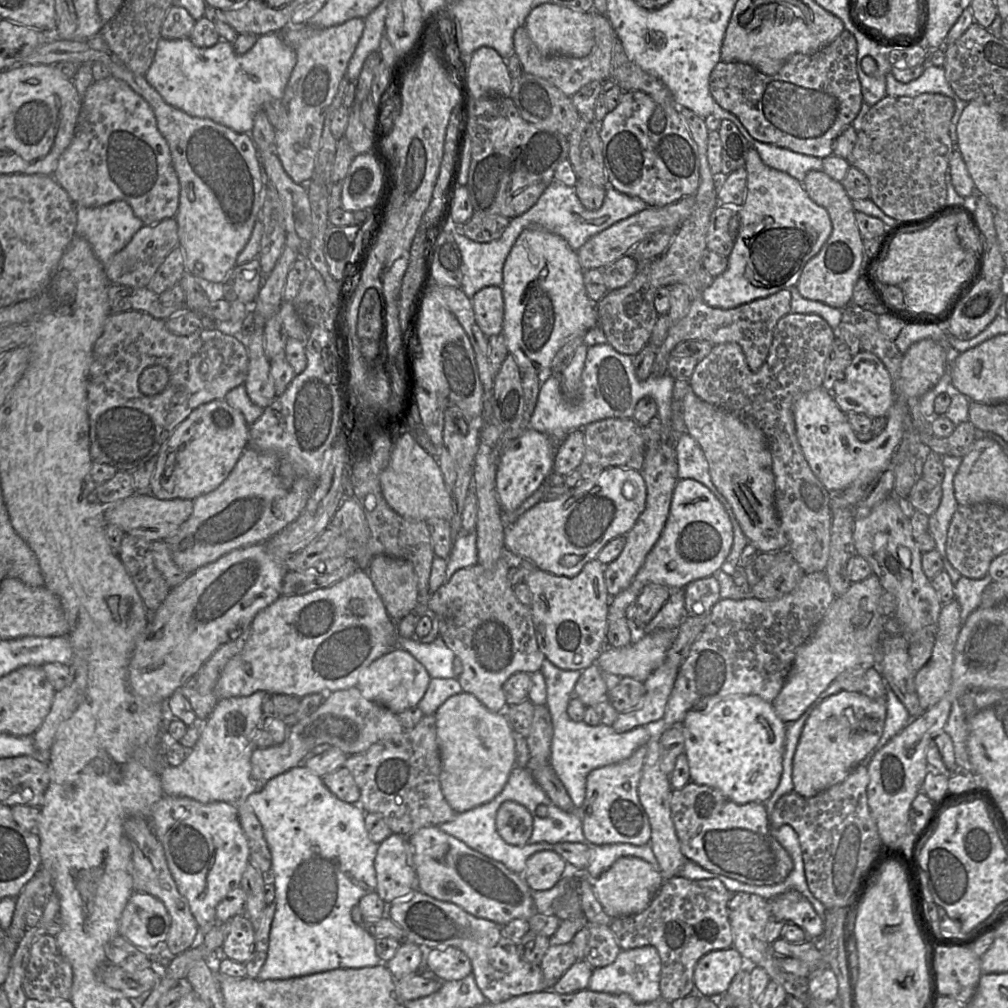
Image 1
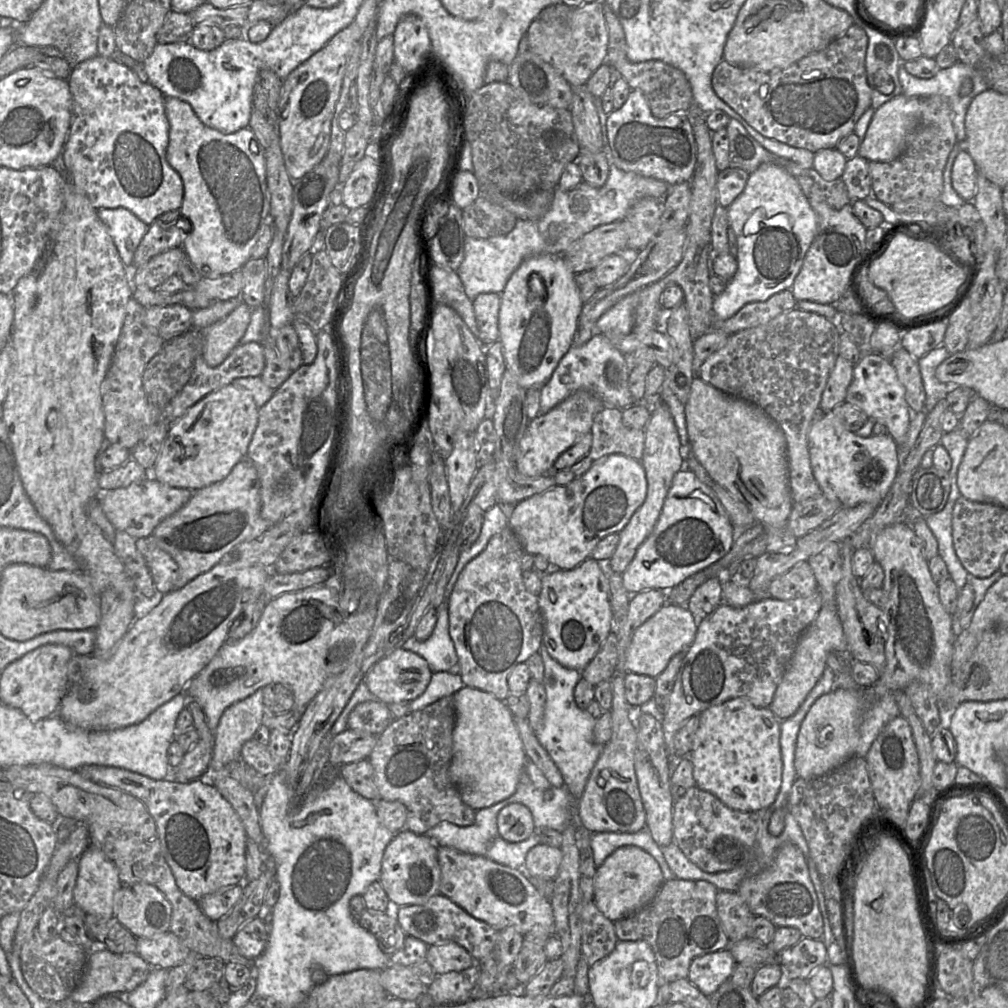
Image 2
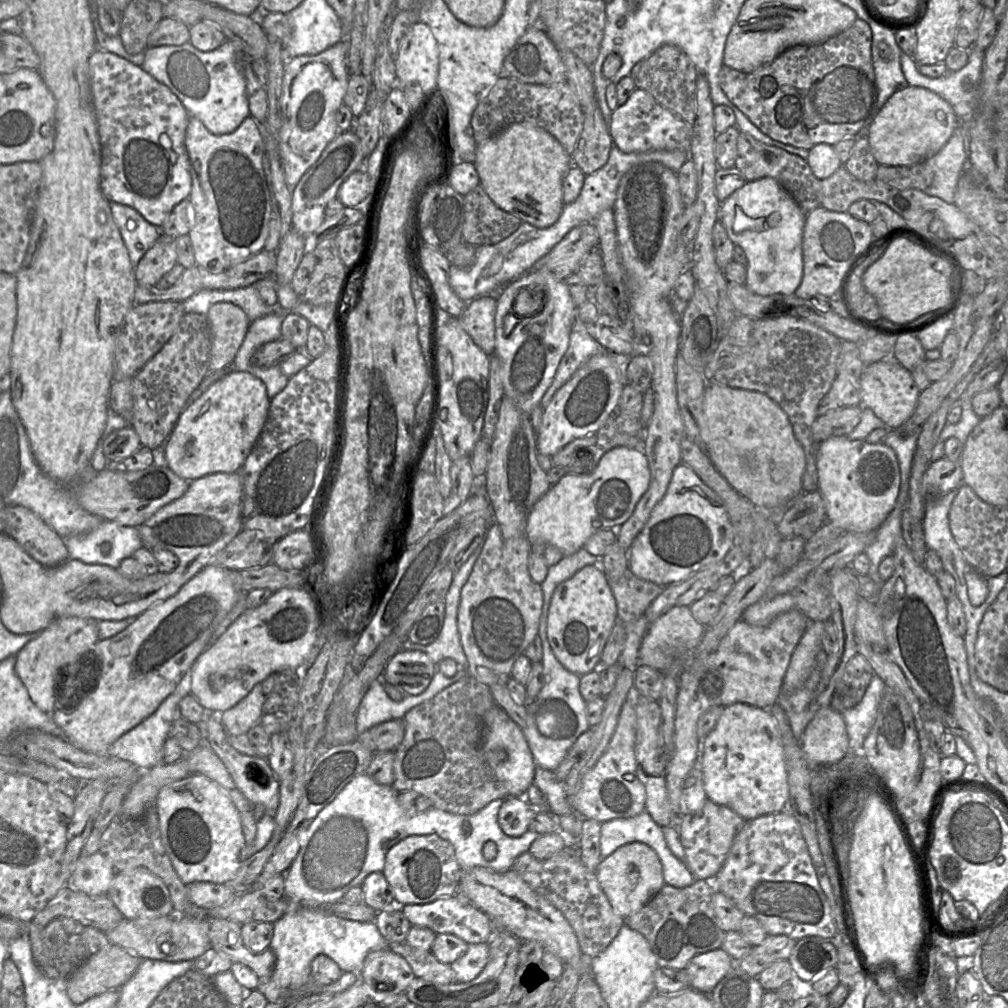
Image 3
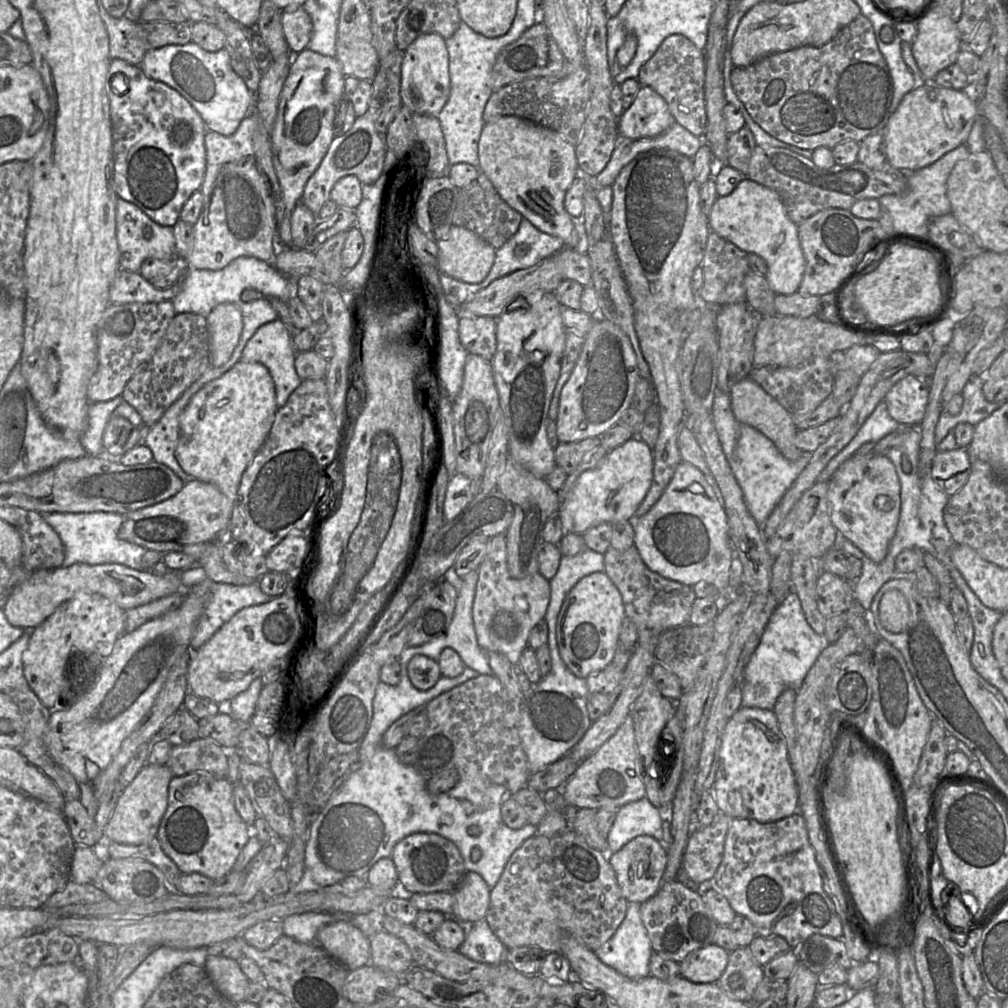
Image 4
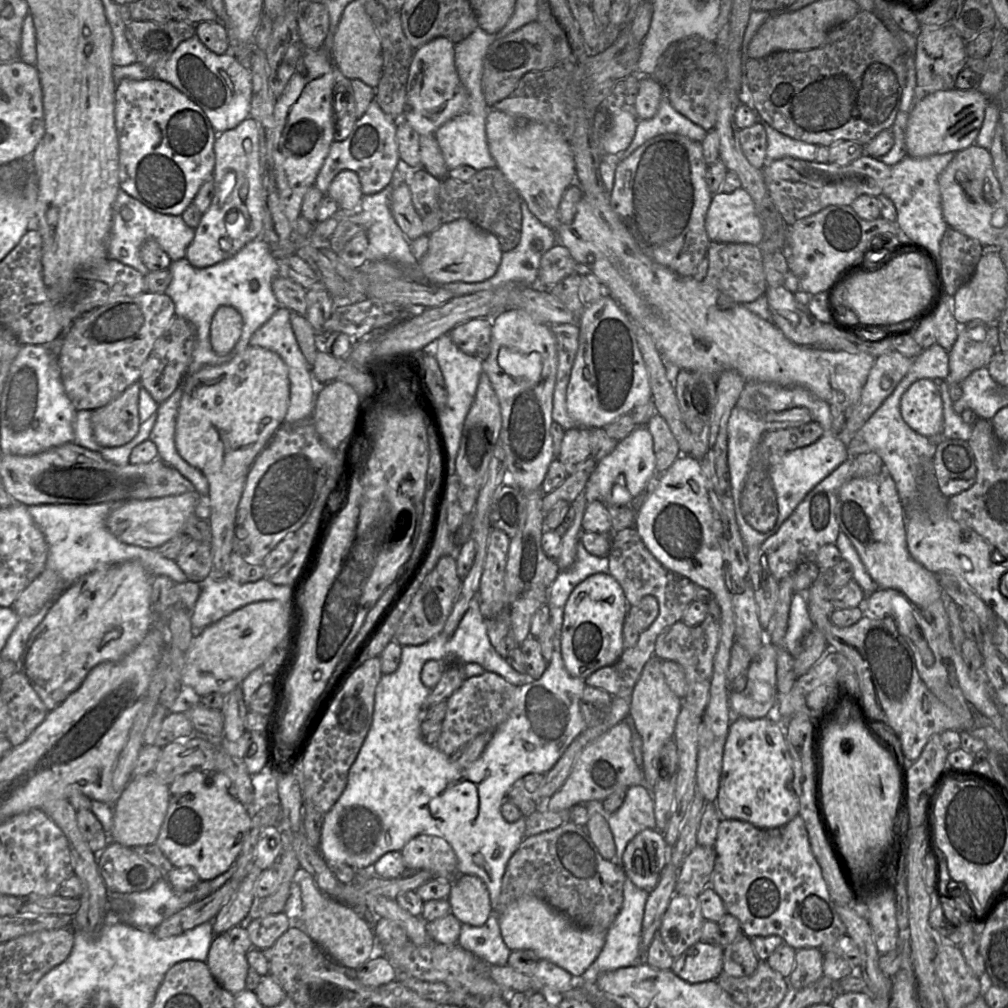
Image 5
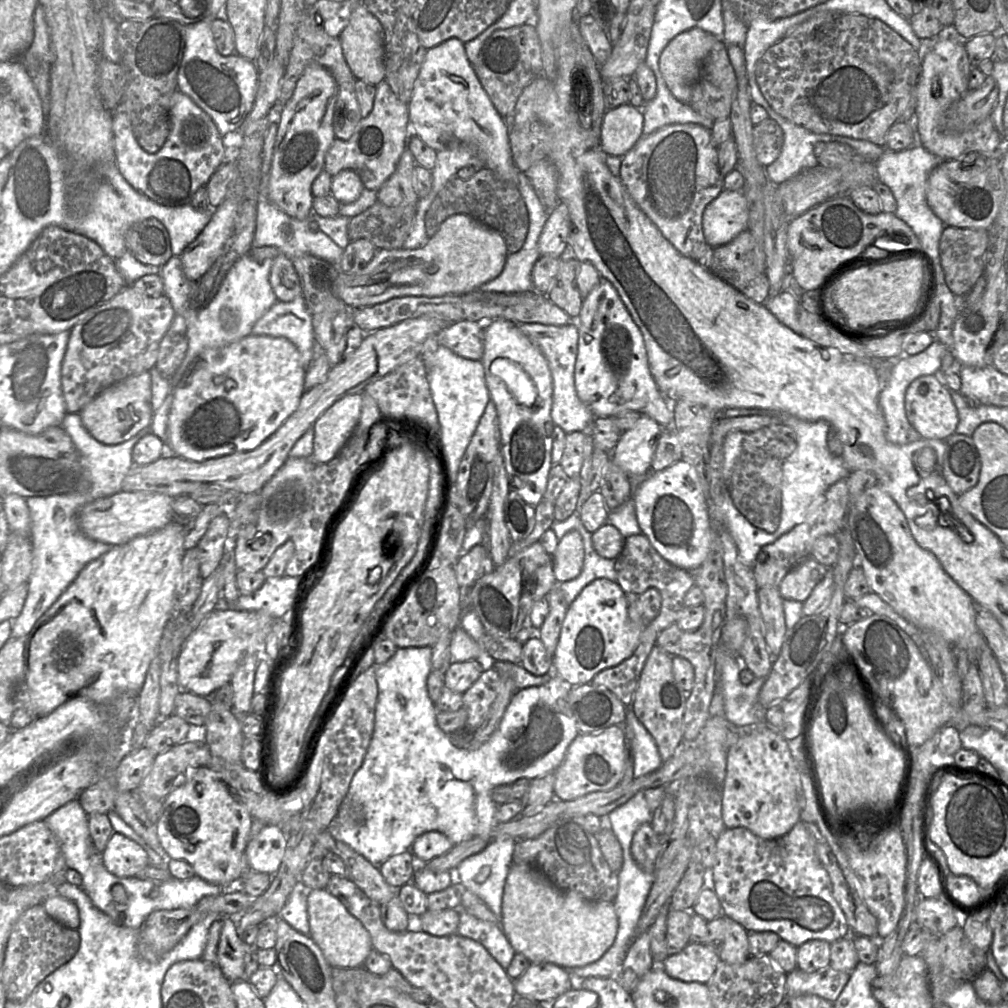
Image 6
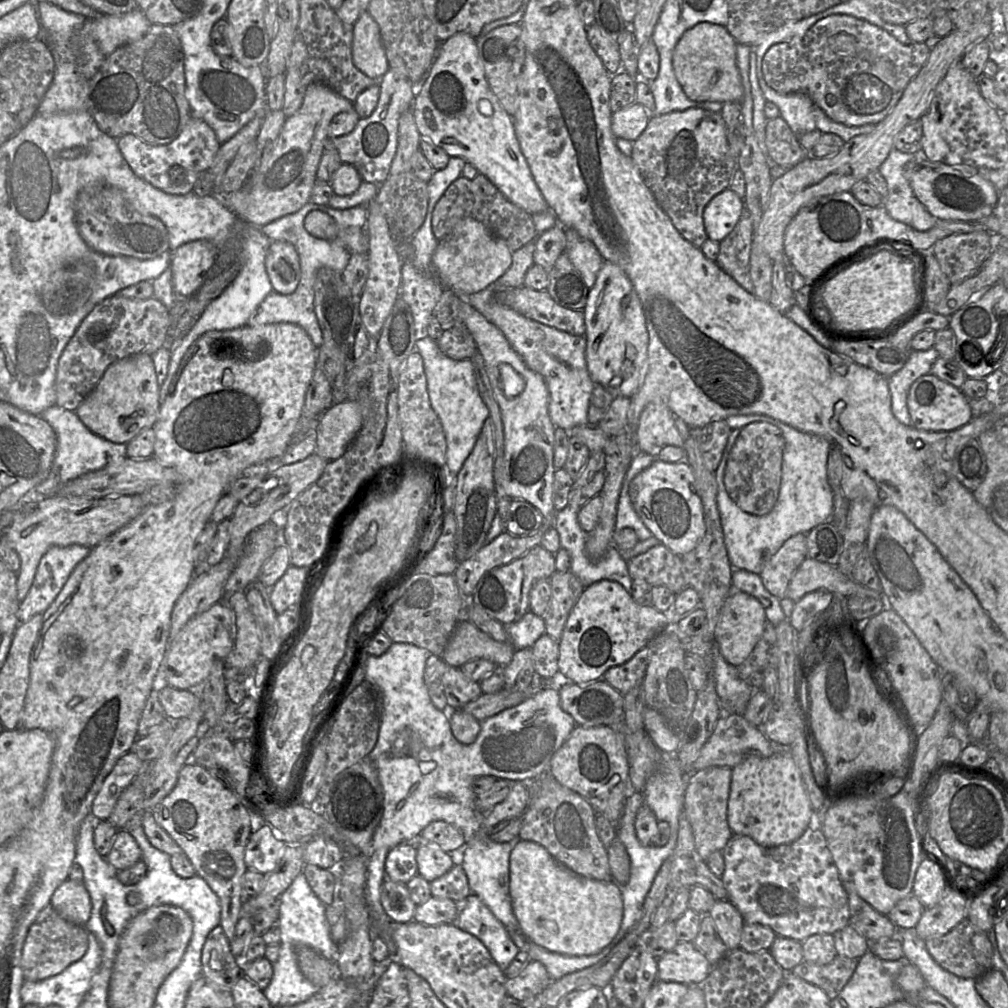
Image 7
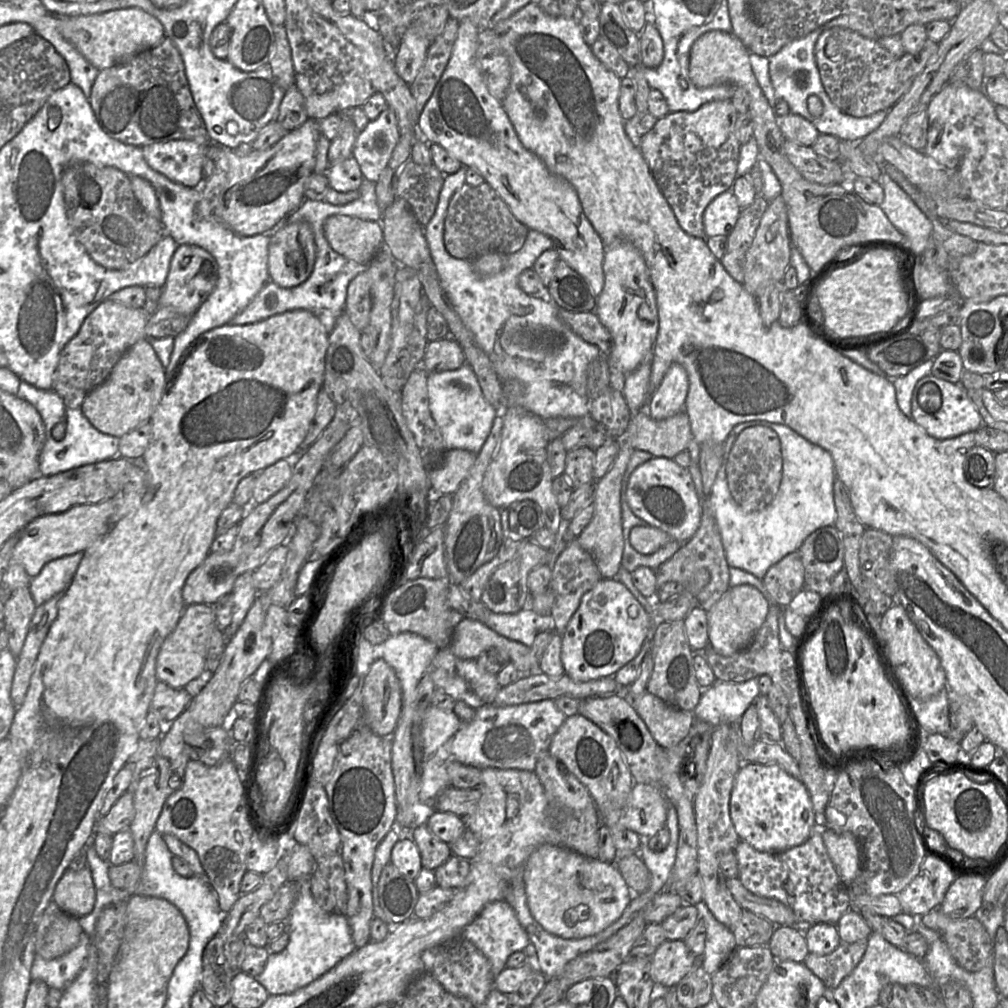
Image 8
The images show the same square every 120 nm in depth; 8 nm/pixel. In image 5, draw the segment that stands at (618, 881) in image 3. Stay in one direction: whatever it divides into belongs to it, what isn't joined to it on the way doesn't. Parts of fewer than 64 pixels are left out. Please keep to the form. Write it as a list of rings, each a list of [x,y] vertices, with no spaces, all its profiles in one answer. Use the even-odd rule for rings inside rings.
[[[642,830],[628,842],[622,855],[625,876],[636,887],[652,891],[669,862],[670,848],[658,830]]]

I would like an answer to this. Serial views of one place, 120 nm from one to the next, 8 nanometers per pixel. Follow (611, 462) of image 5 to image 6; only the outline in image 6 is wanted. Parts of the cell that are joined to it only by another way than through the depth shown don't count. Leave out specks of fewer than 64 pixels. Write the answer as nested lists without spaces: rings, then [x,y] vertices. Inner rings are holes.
[[[641,414],[631,429],[622,432],[611,452],[612,462],[629,476],[647,473],[651,470],[662,429],[656,420]]]

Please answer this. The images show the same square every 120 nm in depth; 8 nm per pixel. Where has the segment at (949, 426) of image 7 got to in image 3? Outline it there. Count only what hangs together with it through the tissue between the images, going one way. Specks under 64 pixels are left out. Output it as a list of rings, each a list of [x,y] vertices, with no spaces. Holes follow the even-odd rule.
[[[893,357],[866,365],[859,379],[862,408],[868,408],[883,421],[886,428],[897,429],[911,417],[920,390],[910,372],[901,366]]]

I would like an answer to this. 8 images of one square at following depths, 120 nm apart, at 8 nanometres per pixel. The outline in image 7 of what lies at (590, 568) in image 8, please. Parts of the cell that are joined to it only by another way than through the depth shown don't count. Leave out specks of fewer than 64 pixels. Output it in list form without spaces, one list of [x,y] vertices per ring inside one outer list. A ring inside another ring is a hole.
[[[555,571],[549,578],[549,583],[551,598],[543,616],[545,634],[559,642],[570,611],[585,587],[571,571]]]

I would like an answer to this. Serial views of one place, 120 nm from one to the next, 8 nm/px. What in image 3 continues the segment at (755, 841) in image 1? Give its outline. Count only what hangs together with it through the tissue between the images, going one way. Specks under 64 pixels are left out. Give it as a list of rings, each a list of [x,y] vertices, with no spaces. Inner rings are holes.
[[[707,799],[702,811],[695,815],[681,815],[677,821],[679,839],[685,852],[685,864],[697,879],[714,880],[723,866],[735,836],[746,820],[726,806]]]

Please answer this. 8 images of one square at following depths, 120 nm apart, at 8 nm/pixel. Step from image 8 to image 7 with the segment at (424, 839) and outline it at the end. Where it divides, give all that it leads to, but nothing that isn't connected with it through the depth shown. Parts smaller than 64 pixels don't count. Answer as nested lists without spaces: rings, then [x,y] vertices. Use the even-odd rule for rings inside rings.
[[[417,839],[415,842],[417,850],[417,874],[428,882],[446,874],[454,865],[449,853],[443,851],[434,842]]]

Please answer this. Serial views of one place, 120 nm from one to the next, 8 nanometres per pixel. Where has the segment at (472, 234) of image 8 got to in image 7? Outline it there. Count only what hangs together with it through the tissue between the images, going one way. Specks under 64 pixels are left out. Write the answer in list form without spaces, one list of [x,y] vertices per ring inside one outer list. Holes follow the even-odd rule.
[[[483,174],[474,179],[460,176],[445,191],[432,213],[432,231],[437,240],[451,233],[455,225],[463,218],[471,217],[483,223],[493,234],[508,244],[515,252],[531,241],[537,233],[532,214],[508,200],[504,194]]]

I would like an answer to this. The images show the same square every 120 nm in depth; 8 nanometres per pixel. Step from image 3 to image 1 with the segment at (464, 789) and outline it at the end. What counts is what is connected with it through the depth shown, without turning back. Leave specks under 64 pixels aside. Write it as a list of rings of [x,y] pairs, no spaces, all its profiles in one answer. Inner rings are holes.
[[[434,714],[424,715],[418,724],[411,729],[404,729],[398,737],[381,740],[364,752],[347,756],[343,766],[351,772],[360,790],[358,805],[365,813],[381,814],[392,831],[391,834],[409,837],[420,828],[439,826],[444,822],[451,821],[457,814],[450,807],[441,790],[441,756]]]

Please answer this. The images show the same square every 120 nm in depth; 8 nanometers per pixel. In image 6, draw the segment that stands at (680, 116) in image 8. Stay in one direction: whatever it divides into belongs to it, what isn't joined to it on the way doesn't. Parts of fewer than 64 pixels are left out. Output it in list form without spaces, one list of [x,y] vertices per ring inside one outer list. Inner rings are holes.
[[[693,123],[671,124],[661,127],[647,136],[643,136],[631,151],[629,151],[625,156],[622,157],[619,177],[625,189],[630,194],[635,203],[656,225],[662,235],[674,246],[674,248],[681,255],[697,261],[706,253],[709,245],[706,243],[703,235],[702,216],[706,206],[710,204],[724,189],[724,177],[720,174],[718,168],[718,149],[711,143],[710,130]]]

